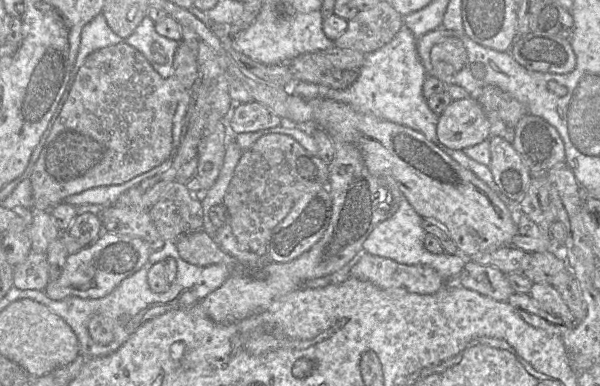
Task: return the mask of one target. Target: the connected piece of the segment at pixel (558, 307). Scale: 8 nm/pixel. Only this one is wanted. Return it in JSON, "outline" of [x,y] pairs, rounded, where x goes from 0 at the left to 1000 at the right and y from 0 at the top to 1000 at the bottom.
{"outline":[[[890,733],[882,764],[897,785],[900,798],[923,824],[923,839],[953,845],[957,819],[940,782],[932,756],[917,738]]]}

